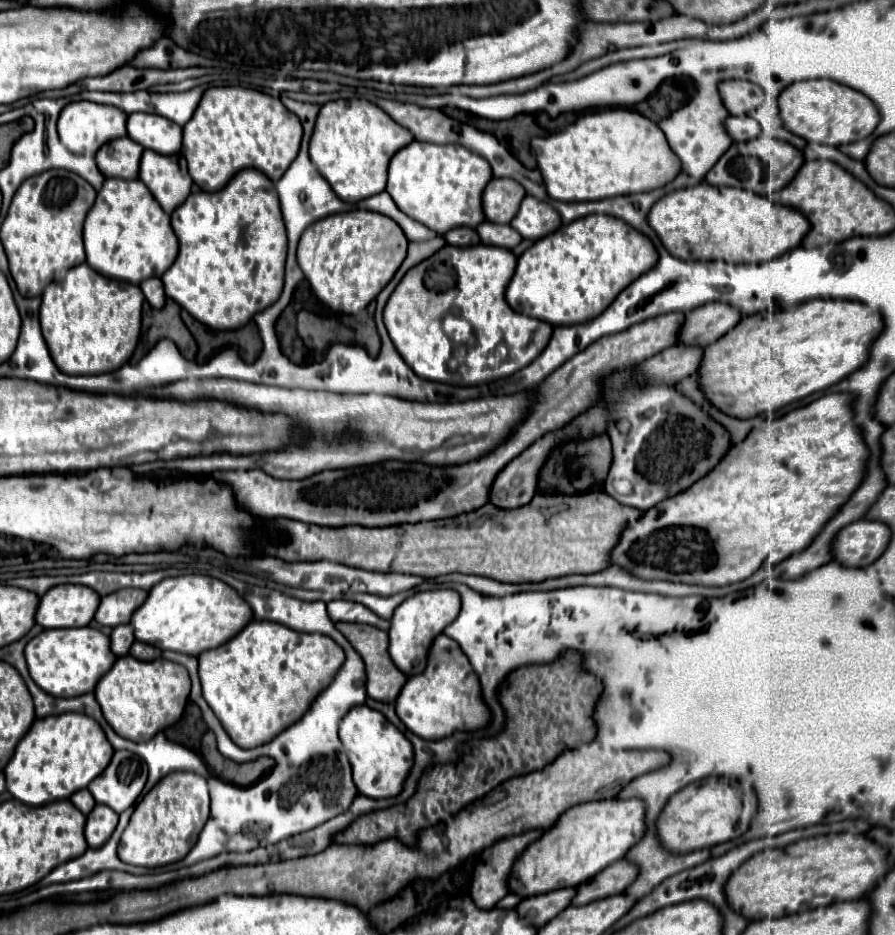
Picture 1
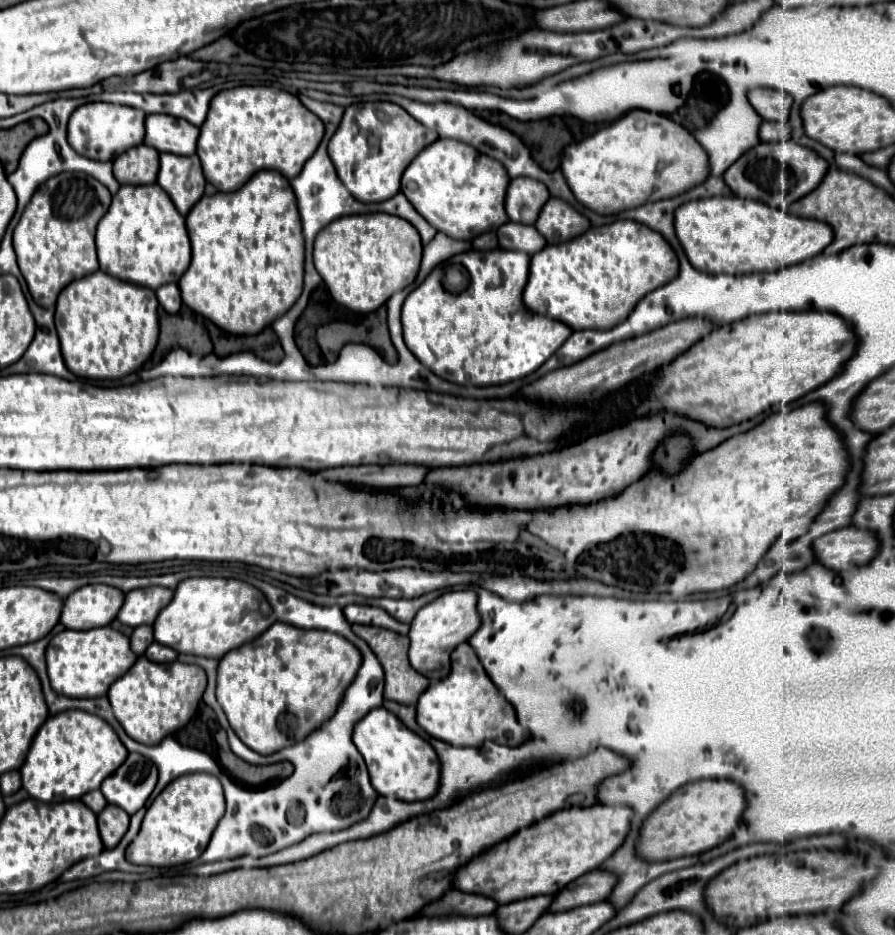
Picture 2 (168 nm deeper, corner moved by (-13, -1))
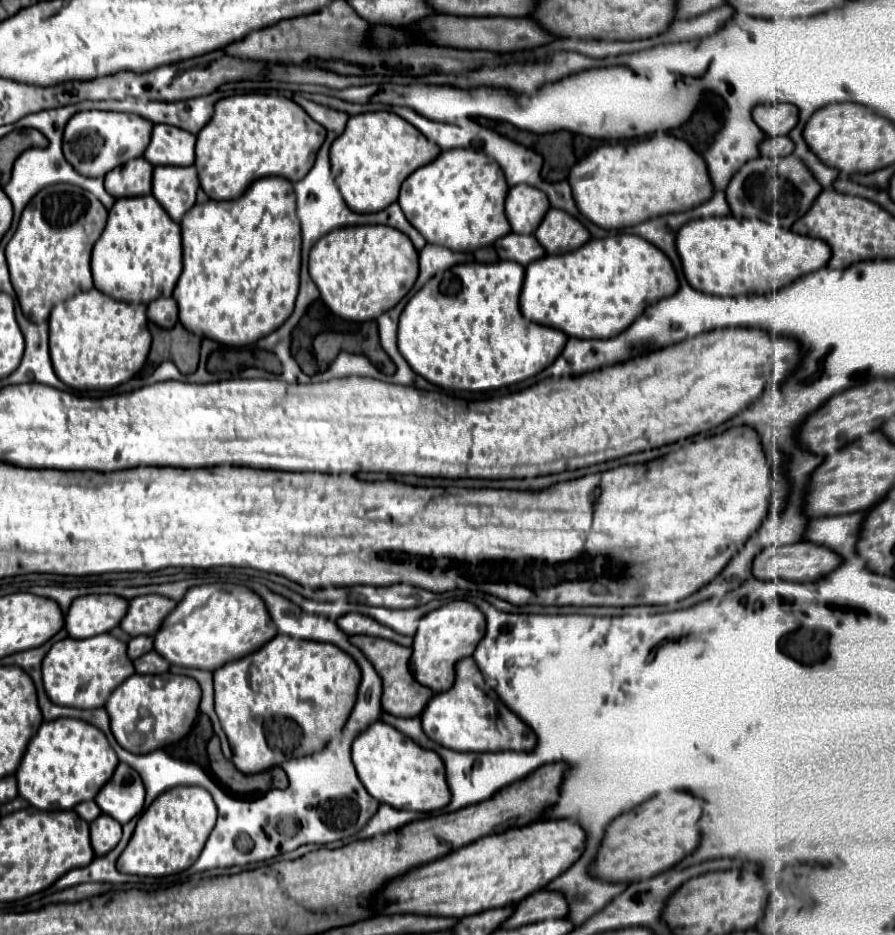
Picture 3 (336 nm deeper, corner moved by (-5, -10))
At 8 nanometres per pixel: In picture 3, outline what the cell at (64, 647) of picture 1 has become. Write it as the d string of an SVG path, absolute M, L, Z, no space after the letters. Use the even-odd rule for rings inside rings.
M109 633L89 639L63 639L57 641L43 659L43 683L49 699L55 705L77 709L103 707L107 697L135 673L133 661L127 657L127 645Z

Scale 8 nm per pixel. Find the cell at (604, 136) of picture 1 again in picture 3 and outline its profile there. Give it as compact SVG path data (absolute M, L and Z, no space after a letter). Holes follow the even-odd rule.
M655 133L649 139L604 143L571 169L569 183L579 211L603 229L625 229L651 217L661 217L663 213L689 211L713 195L713 185L703 157L693 151L687 141L667 133Z

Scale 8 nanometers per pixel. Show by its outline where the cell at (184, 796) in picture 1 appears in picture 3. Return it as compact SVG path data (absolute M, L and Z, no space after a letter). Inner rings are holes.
M173 787L161 793L137 819L135 833L117 861L119 871L141 877L167 877L189 869L199 857L215 821L217 807L207 789Z

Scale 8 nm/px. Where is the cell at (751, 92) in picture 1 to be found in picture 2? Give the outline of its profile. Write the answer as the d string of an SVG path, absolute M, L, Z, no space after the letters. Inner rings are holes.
M753 88L747 92L747 98L763 120L775 120L775 122L783 122L783 124L789 122L789 110L791 110L793 100L787 94L783 94L781 90Z

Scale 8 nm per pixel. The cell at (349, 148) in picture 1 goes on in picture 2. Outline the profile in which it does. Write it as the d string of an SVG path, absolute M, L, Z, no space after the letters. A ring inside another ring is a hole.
M365 102L345 108L327 150L341 182L359 202L383 202L399 192L401 174L415 154L435 140L437 134L403 112L401 106L393 102Z

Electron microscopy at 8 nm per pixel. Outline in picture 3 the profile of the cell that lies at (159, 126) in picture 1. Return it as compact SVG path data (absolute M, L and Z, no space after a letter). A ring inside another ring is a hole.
M155 125L143 157L151 165L193 165L195 135L173 125Z

